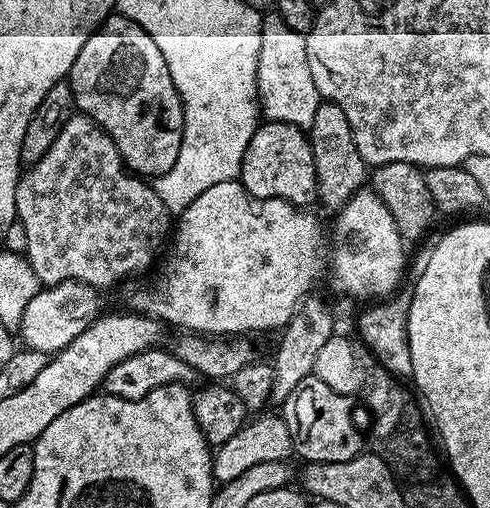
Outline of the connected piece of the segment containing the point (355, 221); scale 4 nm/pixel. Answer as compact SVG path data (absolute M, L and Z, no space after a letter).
M361 190L333 217L334 229L330 232L330 284L338 292L346 296L355 296L362 302L370 302L375 298L386 298L399 291L402 271L406 268L406 248L400 230L396 230L396 222L392 214L388 214L388 206L372 190Z

